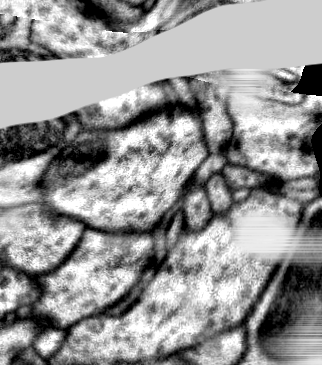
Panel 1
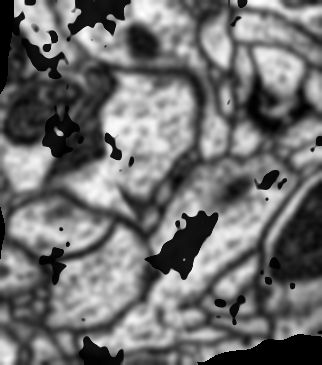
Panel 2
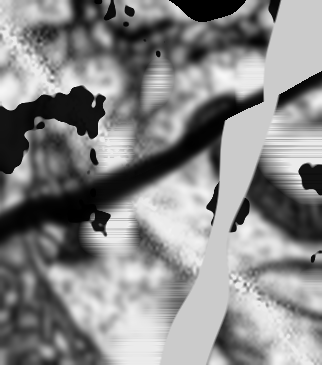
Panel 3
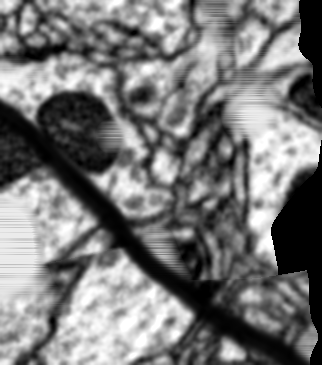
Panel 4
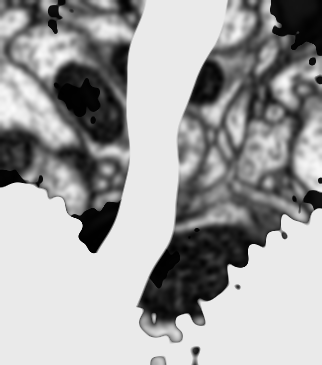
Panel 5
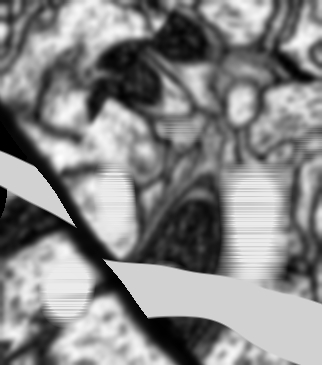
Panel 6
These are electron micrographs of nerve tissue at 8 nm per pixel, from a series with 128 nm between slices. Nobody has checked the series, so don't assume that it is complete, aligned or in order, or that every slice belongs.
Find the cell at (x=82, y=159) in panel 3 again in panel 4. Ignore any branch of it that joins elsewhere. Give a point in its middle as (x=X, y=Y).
(x=164, y=168)

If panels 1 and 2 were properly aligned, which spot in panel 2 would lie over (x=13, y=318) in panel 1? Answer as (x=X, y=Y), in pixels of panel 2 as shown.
(x=36, y=298)

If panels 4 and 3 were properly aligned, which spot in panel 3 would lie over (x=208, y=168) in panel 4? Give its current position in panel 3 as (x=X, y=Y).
(x=69, y=158)

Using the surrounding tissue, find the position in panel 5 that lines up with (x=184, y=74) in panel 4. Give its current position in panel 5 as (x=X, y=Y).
(x=235, y=61)

